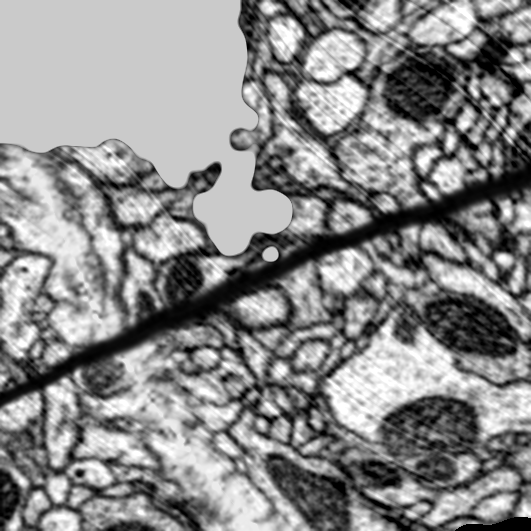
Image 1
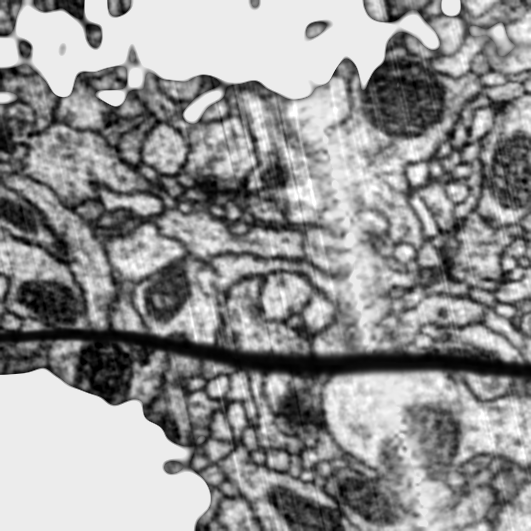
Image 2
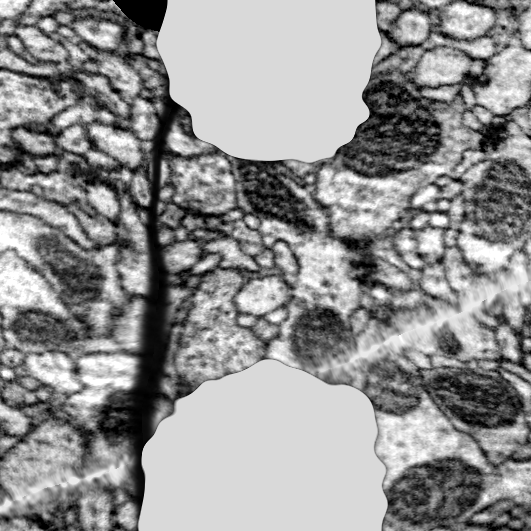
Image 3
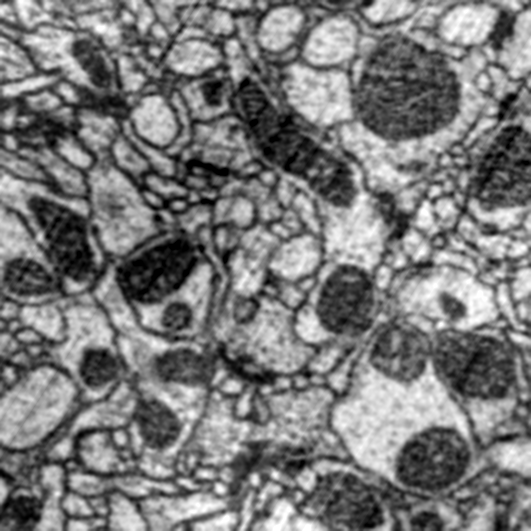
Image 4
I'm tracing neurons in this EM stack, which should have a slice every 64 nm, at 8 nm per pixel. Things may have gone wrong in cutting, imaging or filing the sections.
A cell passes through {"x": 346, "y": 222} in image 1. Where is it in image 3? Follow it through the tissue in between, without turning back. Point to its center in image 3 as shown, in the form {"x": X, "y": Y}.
{"x": 285, "y": 260}

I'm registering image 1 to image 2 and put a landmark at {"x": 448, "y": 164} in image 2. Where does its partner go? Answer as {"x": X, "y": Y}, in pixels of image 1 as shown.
{"x": 464, "y": 150}

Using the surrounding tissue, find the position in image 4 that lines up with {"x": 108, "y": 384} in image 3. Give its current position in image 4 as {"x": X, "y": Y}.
{"x": 84, "y": 338}

